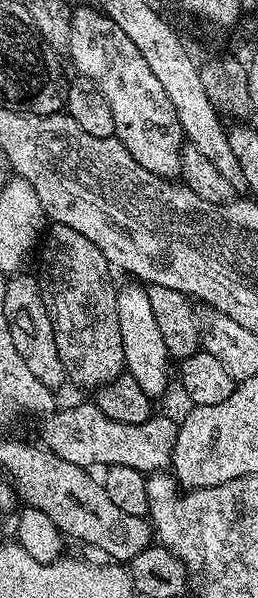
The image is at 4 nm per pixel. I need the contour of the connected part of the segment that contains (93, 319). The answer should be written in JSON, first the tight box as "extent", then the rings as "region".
{"extent":[35,224,126,391],"region":[[[50,224],[44,230],[40,251],[41,262],[35,276],[43,303],[53,320],[59,363],[63,363],[70,382],[74,381],[81,389],[96,391],[126,372],[114,270],[91,239],[66,225]]]}

